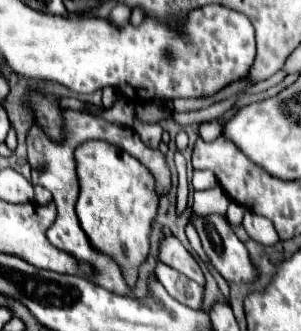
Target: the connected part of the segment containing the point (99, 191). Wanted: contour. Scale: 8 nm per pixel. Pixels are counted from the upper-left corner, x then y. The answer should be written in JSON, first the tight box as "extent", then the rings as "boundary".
{"extent":[76,141,158,285],"boundary":[[[86,141],[76,151],[76,171],[80,179],[80,199],[76,213],[90,243],[118,261],[128,285],[136,285],[136,267],[150,253],[152,221],[158,215],[156,179],[130,153],[108,141]]]}

